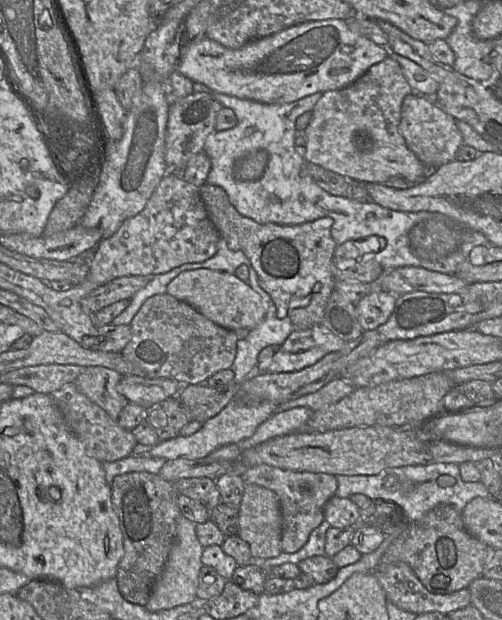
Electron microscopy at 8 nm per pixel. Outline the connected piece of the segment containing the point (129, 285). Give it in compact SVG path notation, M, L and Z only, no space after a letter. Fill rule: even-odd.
M131 275L115 278L94 289L81 301L82 308L89 313L96 313L117 301L131 299L134 294L145 287L152 276Z

